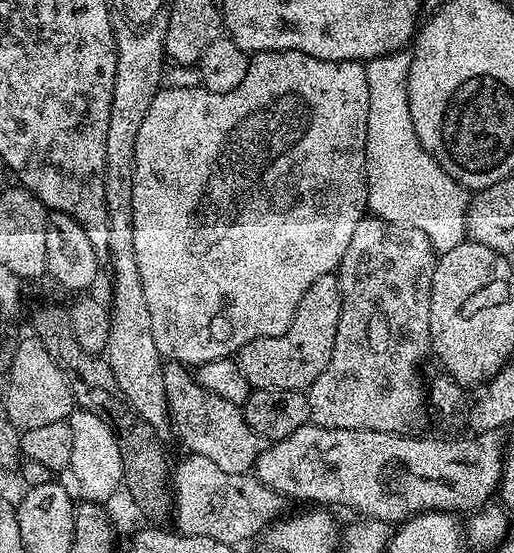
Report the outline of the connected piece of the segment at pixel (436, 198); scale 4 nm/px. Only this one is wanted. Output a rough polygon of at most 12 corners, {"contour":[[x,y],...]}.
{"contour":[[411,56],[366,63],[367,209],[439,253],[467,238],[468,187],[421,148]]}

